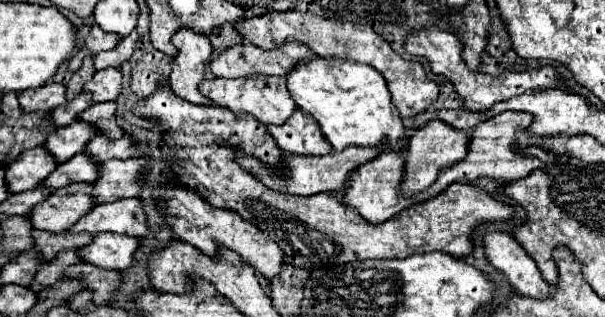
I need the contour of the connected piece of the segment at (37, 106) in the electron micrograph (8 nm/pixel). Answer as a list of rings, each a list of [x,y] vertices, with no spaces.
[[[47,83],[41,89],[27,89],[19,93],[19,103],[25,111],[51,111],[67,103],[67,87],[61,83]]]

